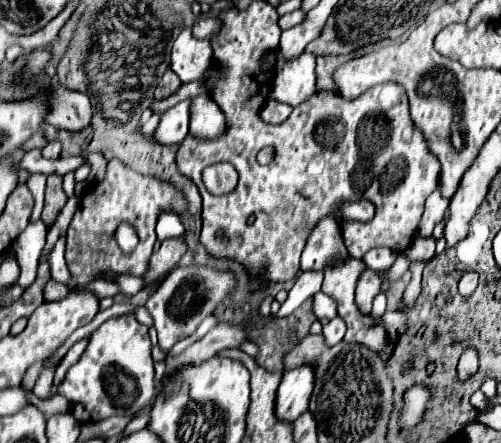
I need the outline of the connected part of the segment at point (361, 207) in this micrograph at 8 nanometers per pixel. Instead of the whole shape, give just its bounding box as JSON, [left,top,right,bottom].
[337,201,373,221]

